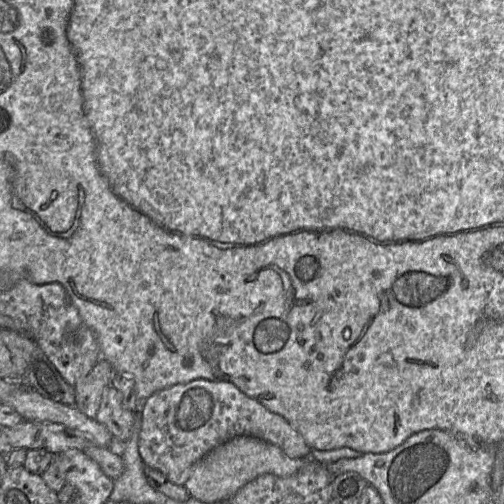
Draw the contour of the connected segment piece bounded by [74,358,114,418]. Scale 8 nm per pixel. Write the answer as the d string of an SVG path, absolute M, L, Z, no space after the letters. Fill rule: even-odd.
M101 358L91 372L74 385L75 406L88 417L96 417L103 391L110 385L113 372L111 364Z

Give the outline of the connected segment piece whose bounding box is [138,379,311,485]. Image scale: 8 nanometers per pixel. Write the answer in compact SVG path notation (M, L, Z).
M196 379L159 390L139 404L141 428L139 454L143 462L158 471L174 484L184 485L194 465L206 454L226 441L241 435L254 436L281 448L290 458L308 458L311 448L303 436L281 415L268 410L259 401L244 394L228 381Z

